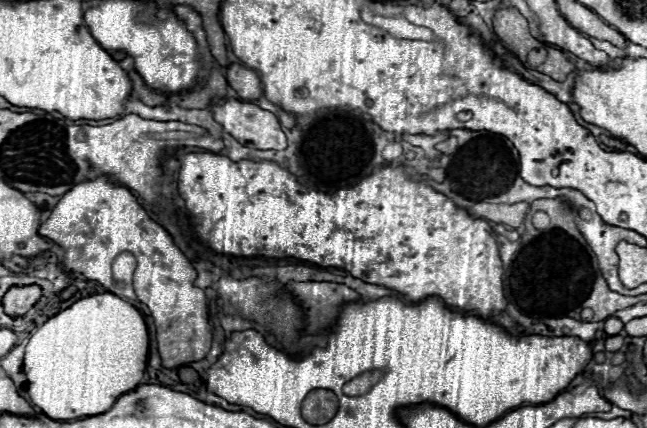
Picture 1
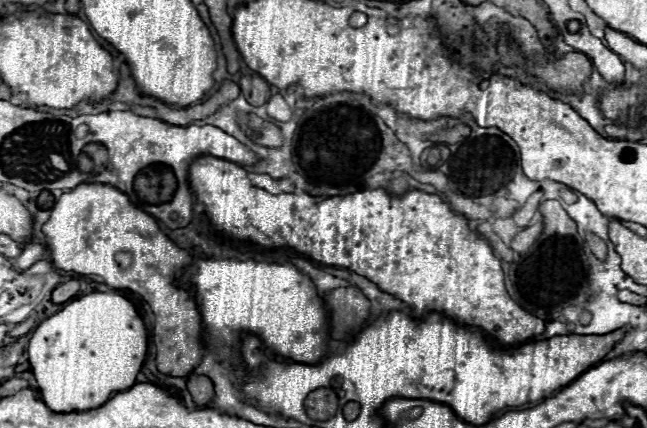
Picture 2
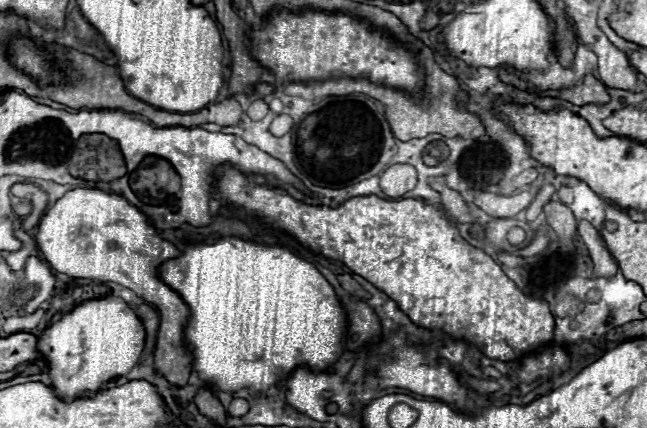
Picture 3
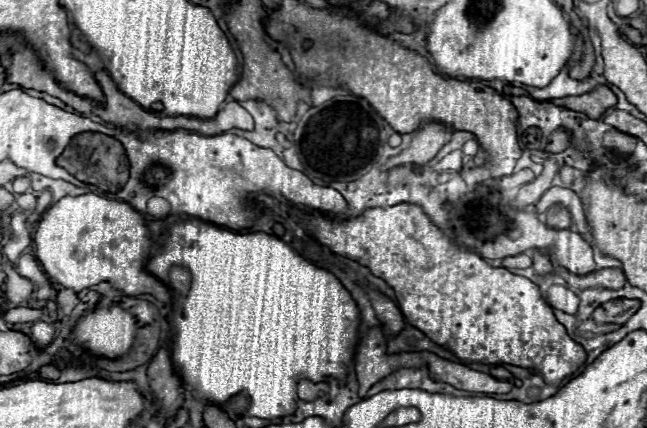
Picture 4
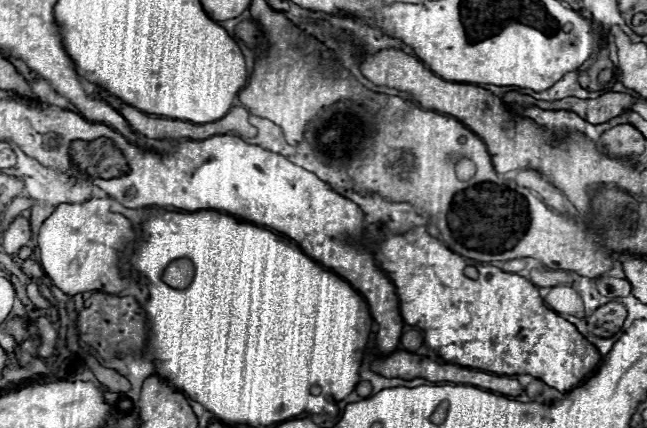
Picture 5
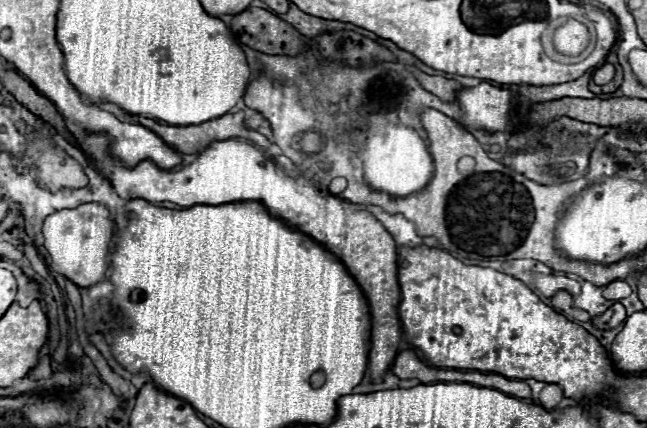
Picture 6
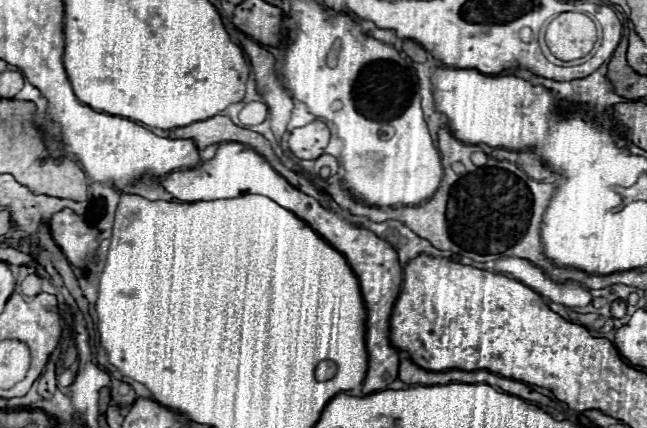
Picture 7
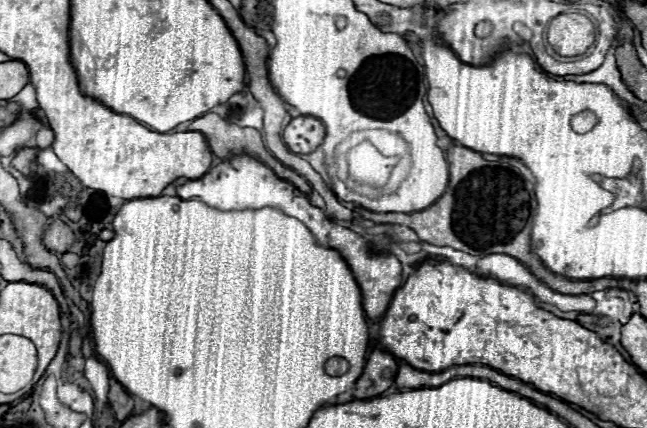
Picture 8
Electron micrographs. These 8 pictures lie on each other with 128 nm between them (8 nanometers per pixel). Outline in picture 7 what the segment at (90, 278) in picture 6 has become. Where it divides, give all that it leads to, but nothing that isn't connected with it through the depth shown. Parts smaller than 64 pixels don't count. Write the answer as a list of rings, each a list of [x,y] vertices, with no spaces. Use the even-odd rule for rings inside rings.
[[[70,208],[56,212],[48,220],[48,228],[54,242],[74,268],[82,270],[88,264],[88,260],[96,256],[100,232],[96,228],[90,228],[84,222],[84,218],[74,214]]]

